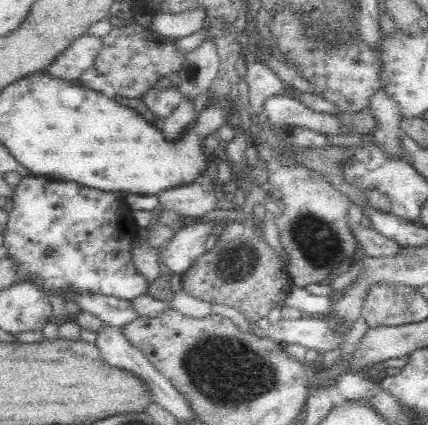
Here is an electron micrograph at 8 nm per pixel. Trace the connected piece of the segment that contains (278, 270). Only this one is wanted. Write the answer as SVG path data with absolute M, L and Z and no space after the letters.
M226 222L214 247L202 255L181 274L183 292L211 304L234 307L250 323L267 317L271 309L280 306L292 284L286 273L286 262L260 236L252 225Z

